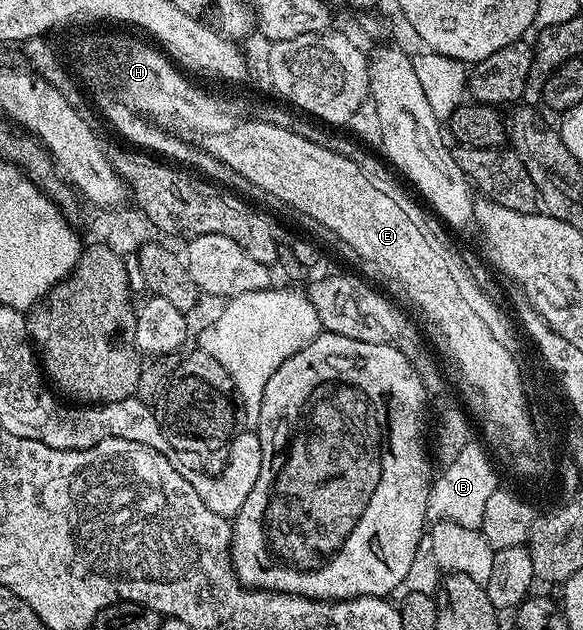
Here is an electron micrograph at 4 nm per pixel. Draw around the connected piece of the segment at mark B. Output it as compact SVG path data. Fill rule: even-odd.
M471 441L460 451L456 461L447 464L442 472L437 472L431 482L428 493L426 518L431 524L452 521L452 525L464 525L464 529L479 530L484 521L484 509L488 506L488 497L499 490L498 475L490 464L490 459Z

